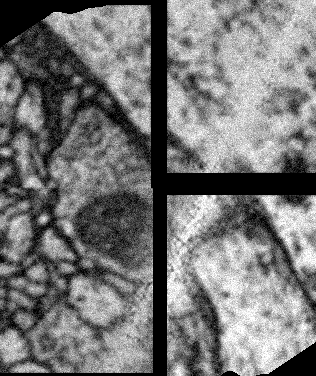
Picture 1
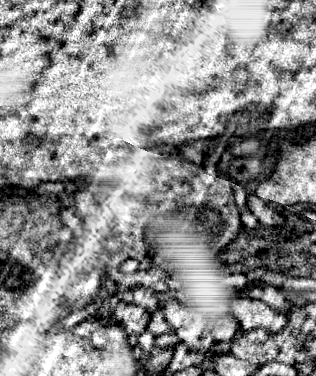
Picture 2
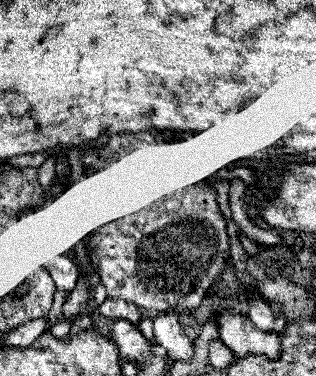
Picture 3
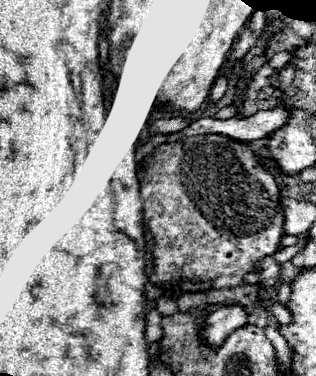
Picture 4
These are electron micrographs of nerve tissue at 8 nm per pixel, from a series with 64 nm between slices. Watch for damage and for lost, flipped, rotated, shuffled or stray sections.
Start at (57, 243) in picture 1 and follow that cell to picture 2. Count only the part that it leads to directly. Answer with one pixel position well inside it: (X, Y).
(188, 323)

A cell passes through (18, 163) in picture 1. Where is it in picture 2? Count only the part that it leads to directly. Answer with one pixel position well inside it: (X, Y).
(147, 299)

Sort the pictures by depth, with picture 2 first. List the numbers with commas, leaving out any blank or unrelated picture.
2, 3, 4, 1

